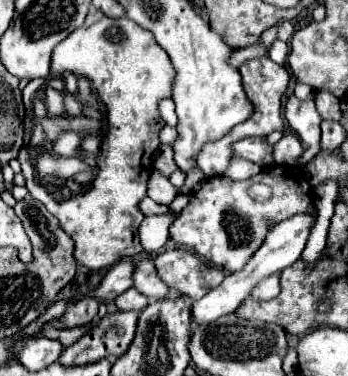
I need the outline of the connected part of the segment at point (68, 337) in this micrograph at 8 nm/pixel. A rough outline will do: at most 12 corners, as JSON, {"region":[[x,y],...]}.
{"region":[[92,325],[54,329],[46,327],[36,337],[56,339],[62,347],[70,347],[82,335],[90,331]]}

